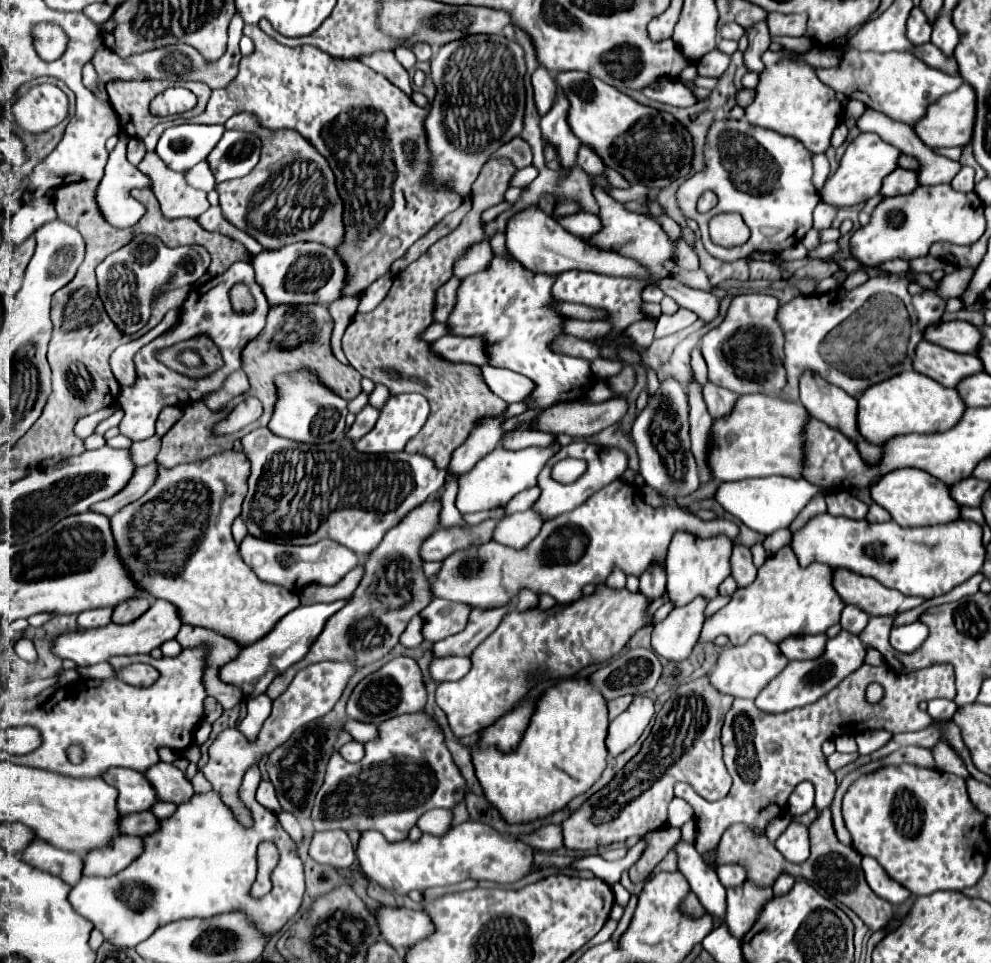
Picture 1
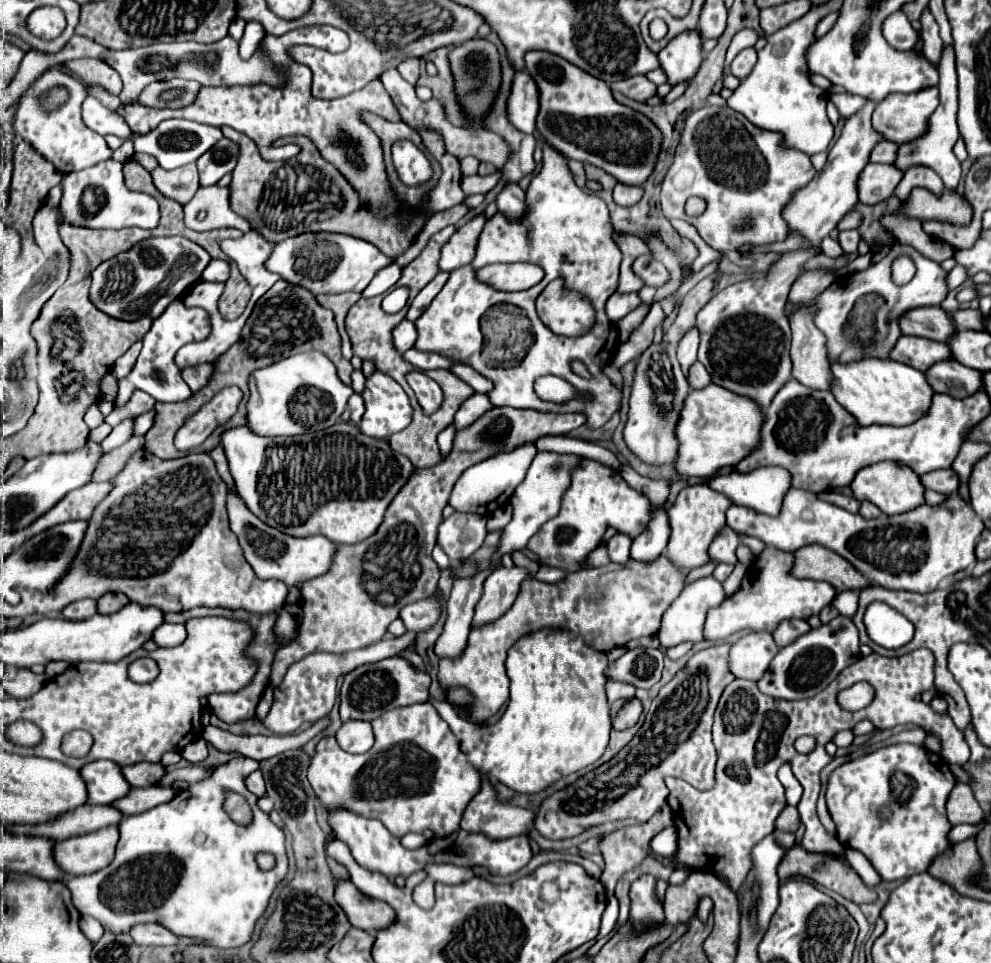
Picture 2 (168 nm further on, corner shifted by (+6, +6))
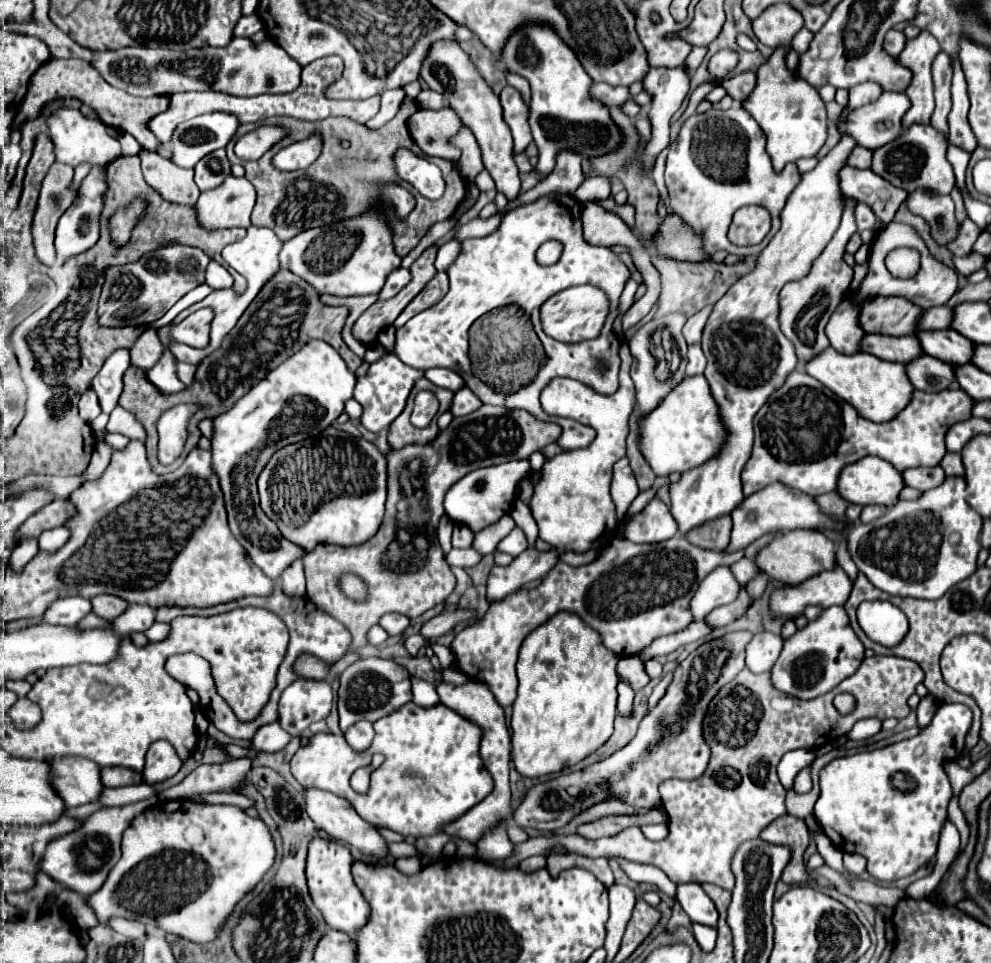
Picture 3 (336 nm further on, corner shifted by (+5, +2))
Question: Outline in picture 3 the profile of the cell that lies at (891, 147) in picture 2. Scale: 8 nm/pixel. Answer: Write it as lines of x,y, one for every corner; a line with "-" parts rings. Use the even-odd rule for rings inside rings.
856,146
856,148
850,152
846,164
848,164
848,166
854,166
854,168
870,168
870,160
872,160
872,150
866,150
866,148

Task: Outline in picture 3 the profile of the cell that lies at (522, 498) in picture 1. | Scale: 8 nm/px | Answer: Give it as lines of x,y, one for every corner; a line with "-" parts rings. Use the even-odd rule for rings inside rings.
506,514
504,518
500,518
500,522
498,522
496,526
490,526
488,530
476,534
474,540
472,540
472,548
474,548
478,554
482,554
482,556
492,554
492,552
496,550
498,542
500,542
512,528
516,528
516,522
512,520
510,514

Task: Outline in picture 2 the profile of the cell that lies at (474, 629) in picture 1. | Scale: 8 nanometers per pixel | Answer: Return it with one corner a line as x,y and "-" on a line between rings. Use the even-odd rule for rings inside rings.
497,568
493,574
487,576
483,584
481,600
475,606
475,616
471,622
471,628
487,626
487,622
495,622
505,614
511,604
517,598
519,584
527,578
527,572
523,568

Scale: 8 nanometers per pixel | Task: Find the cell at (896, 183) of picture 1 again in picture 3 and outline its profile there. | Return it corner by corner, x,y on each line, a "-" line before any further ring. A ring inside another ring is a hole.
844,166
838,172
838,182
842,194
848,194
858,202
866,202
882,224
890,224
900,204
908,198
904,190
892,188
890,182
884,182
884,178
872,174
872,170
856,170

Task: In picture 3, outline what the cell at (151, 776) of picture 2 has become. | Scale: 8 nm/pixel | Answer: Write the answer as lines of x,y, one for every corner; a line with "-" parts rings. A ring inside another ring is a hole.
106,766
100,770
100,780
106,788
118,788
118,786
130,786
140,784
142,778
134,770
124,770
120,766

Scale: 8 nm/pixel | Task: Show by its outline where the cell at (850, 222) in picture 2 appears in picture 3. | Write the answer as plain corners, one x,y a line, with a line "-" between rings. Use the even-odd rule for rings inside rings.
860,202
856,206
856,224
858,224
858,232
862,232
862,230
874,230
878,226
878,218
874,216
872,208
866,206
864,202

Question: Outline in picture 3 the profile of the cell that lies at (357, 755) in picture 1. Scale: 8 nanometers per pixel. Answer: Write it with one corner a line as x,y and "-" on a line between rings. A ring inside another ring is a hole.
368,720
356,722
354,726
350,726
350,728
344,732
344,738
346,738
346,742
348,742
354,750
364,750
364,748
368,748
370,742
372,742
372,738
374,738
372,722
368,722

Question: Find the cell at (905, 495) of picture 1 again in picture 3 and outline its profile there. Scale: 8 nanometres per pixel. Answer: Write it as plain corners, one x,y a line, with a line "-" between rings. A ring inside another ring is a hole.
866,456
842,468
836,492
846,502
854,502
860,506
890,506
898,500
898,492
902,488
904,482
894,466
888,466
888,462
876,456

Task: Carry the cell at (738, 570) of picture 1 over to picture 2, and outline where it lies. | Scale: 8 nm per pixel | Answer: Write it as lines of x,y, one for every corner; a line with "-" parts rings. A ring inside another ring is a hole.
725,526
719,532
719,538
715,538
715,542
711,542
709,546
709,554
715,562
723,562
723,564
731,564
735,566
739,560
735,556
735,550
739,546
739,534
735,530
731,530
729,526

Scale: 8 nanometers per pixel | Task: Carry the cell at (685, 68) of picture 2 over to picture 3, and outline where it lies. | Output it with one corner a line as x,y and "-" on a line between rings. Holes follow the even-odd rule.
680,66
678,70
656,68
656,70
650,70
646,74
646,78
642,80
642,86
652,96
652,108
648,112
648,120
652,124
652,138
646,144
644,154
642,154
642,170
644,170
644,174
652,174
654,162
656,162
658,154
670,144
670,118
674,116
674,112
680,108
682,100
690,92
690,76
688,76
688,72
686,72
684,66

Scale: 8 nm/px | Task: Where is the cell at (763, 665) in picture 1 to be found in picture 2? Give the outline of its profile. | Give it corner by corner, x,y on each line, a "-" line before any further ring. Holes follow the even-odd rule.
751,632
739,638
729,652
729,670
735,678
745,678
757,682
771,660
777,656
779,648
773,636
767,632

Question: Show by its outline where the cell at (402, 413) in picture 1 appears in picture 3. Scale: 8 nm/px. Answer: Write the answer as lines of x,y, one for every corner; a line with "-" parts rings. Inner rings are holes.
392,352
384,354
378,362
370,364
368,372
356,380
356,388
354,388
354,400
358,400
364,408
364,414
360,416
362,426
370,432
386,430
394,422
394,418
404,410
408,394
414,382
422,378
422,374
424,372
420,370
412,370
410,366
404,366

